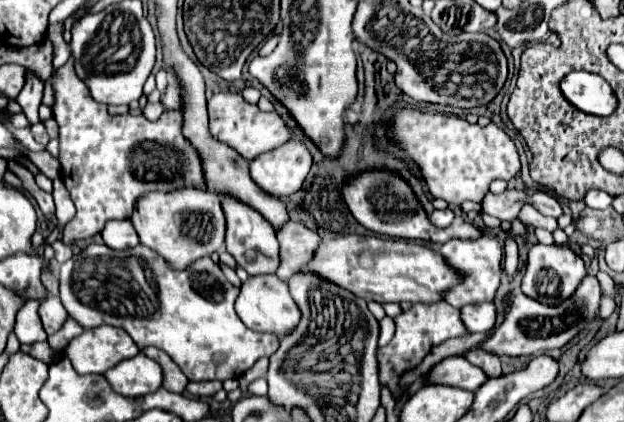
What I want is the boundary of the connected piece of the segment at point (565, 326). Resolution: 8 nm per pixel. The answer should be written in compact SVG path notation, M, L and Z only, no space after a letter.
M587 276L581 286L575 290L575 294L559 304L559 306L545 306L537 300L525 296L523 292L515 292L511 300L511 310L503 324L495 330L495 334L485 340L479 348L487 352L495 352L495 356L525 356L525 354L543 354L553 348L565 346L573 336L577 336L583 328L589 328L589 324L595 320L597 308L599 308L601 288L595 276Z

